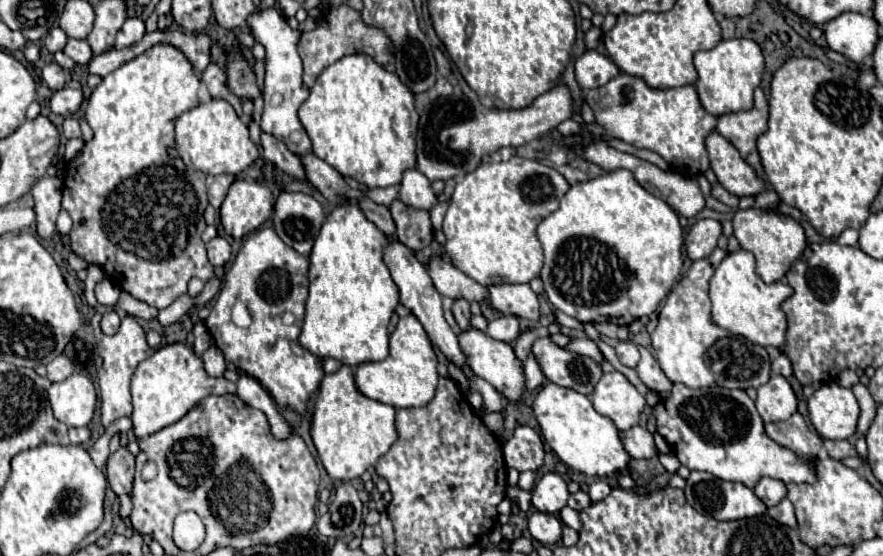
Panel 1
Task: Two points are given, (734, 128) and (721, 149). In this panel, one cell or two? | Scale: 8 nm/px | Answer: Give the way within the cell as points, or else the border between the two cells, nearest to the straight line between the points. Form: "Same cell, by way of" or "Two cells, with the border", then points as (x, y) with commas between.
Two cells, with the border (715, 130), (722, 137), (730, 141), (740, 152), (742, 159), (754, 169), (756, 175), (760, 179), (765, 180)

